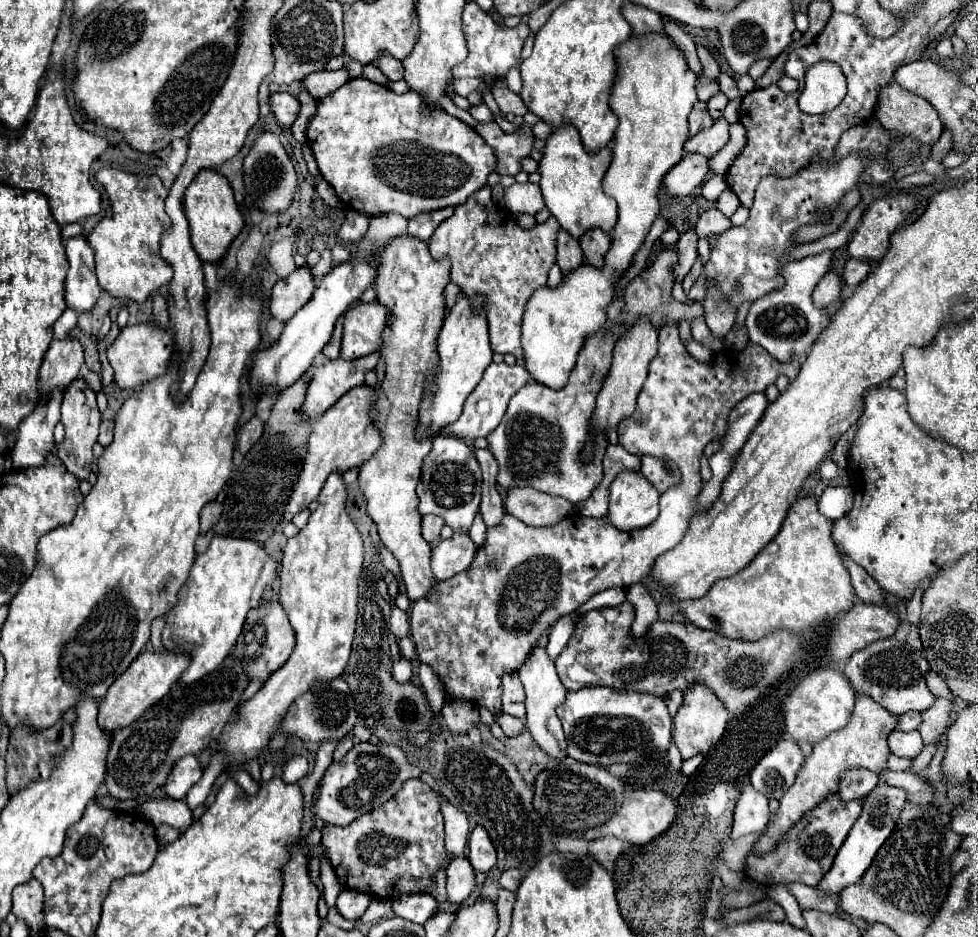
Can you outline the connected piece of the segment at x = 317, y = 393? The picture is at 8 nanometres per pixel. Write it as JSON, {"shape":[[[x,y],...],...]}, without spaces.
{"shape":[[[379,352],[369,354],[357,360],[325,358],[321,366],[315,366],[309,376],[309,386],[305,394],[305,402],[299,410],[301,418],[315,420],[327,408],[331,408],[345,392],[363,384],[363,376],[367,370],[373,370],[379,360]]]}

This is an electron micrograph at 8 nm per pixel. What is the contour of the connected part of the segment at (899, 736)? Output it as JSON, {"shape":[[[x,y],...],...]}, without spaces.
{"shape":[[[893,730],[887,738],[887,744],[889,744],[891,754],[901,756],[901,758],[915,758],[923,750],[923,742],[921,742],[921,736],[917,730],[913,730],[913,732]]]}

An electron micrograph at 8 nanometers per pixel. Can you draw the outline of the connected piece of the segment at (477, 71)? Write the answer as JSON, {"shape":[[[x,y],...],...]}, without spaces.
{"shape":[[[469,2],[463,10],[463,32],[467,34],[469,56],[465,62],[455,66],[453,70],[455,78],[483,78],[487,74],[493,74],[495,78],[503,78],[513,66],[521,62],[523,42],[529,34],[525,24],[519,24],[515,28],[499,26],[497,22],[493,22],[493,16],[483,12],[475,2]]]}

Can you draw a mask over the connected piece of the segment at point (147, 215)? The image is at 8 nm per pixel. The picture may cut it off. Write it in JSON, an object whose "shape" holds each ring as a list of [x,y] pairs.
{"shape":[[[101,168],[95,174],[95,180],[105,188],[111,208],[107,216],[93,228],[89,236],[89,244],[95,250],[95,274],[105,292],[119,300],[145,302],[151,294],[155,294],[161,286],[165,286],[173,278],[171,266],[159,258],[159,240],[161,234],[169,228],[169,216],[165,214],[165,198],[169,190],[161,184],[159,176],[135,176],[117,168]]]}

